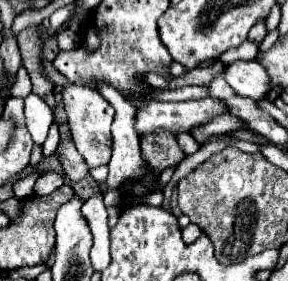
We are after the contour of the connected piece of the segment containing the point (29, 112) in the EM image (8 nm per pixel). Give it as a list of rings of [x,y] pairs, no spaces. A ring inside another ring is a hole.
[[[30,94],[24,98],[24,115],[34,144],[42,146],[52,124],[52,110],[48,110],[46,102],[38,100],[38,96]]]

